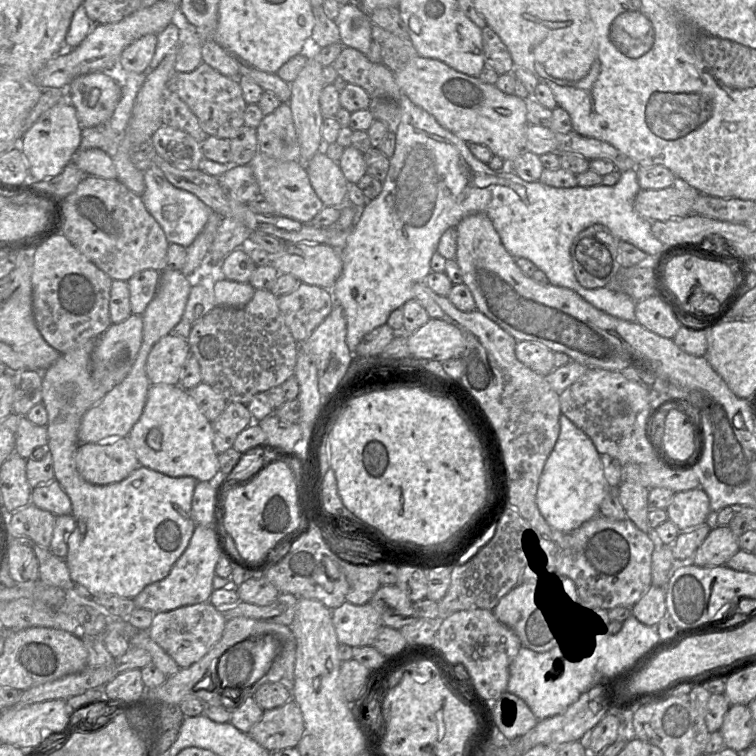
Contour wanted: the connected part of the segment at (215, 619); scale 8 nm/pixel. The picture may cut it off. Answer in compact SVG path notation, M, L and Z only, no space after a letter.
M199 603L155 613L149 636L173 658L180 669L188 668L203 658L221 639L226 622L222 613L211 603Z

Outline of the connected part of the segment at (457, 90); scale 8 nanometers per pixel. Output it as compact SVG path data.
M416 56L394 74L402 94L466 143L485 145L493 155L507 163L513 162L527 151L526 133L529 124L524 99L515 94L505 94L495 84L488 84L479 77L458 72L434 58Z

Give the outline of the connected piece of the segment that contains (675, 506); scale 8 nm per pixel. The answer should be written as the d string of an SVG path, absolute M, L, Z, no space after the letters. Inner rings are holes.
M701 488L676 492L666 508L668 519L680 531L690 530L711 521L712 510L707 493Z

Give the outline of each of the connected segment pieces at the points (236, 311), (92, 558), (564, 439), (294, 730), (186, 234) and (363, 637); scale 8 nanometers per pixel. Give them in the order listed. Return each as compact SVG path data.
M257 289L243 307L216 306L193 323L188 337L201 369L202 381L221 393L227 402L247 405L252 397L282 385L294 375L299 343L293 338L278 306L278 297Z
M97 339L63 353L42 372L42 401L47 411L47 450L53 459L54 479L68 495L74 530L68 538L65 562L70 577L88 596L119 596L134 599L146 586L164 579L186 550L196 523L192 516L192 496L197 480L193 477L169 477L139 465L128 477L108 485L85 481L77 471L75 456L80 444L78 428L83 415L107 393L107 388L92 377L91 353Z
M563 414L559 422L560 433L544 464L536 504L548 524L559 531L572 532L600 515L600 504L610 485L604 477L601 455L590 437Z
M290 699L284 705L264 710L263 716L249 735L270 752L295 748L306 734L299 705Z
M152 162L143 175L145 190L141 198L147 211L161 226L169 243L187 248L204 228L212 212L211 208L192 193L171 184L161 169Z
M345 601L331 610L340 644L351 647L372 646L384 626L379 612L370 603L354 605Z

